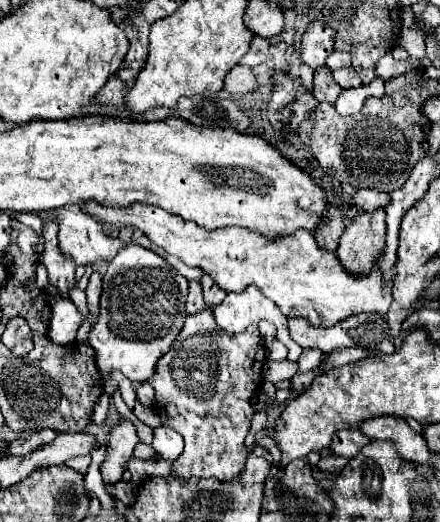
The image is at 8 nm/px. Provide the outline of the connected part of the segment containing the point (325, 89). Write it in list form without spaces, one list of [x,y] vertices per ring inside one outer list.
[[[325,67],[323,71],[319,69],[319,73],[315,75],[313,97],[315,97],[319,103],[327,101],[327,103],[335,105],[335,101],[337,101],[339,93],[341,93],[341,87],[339,87],[339,85],[333,81],[333,75],[331,75],[331,71],[329,71],[327,67]]]

